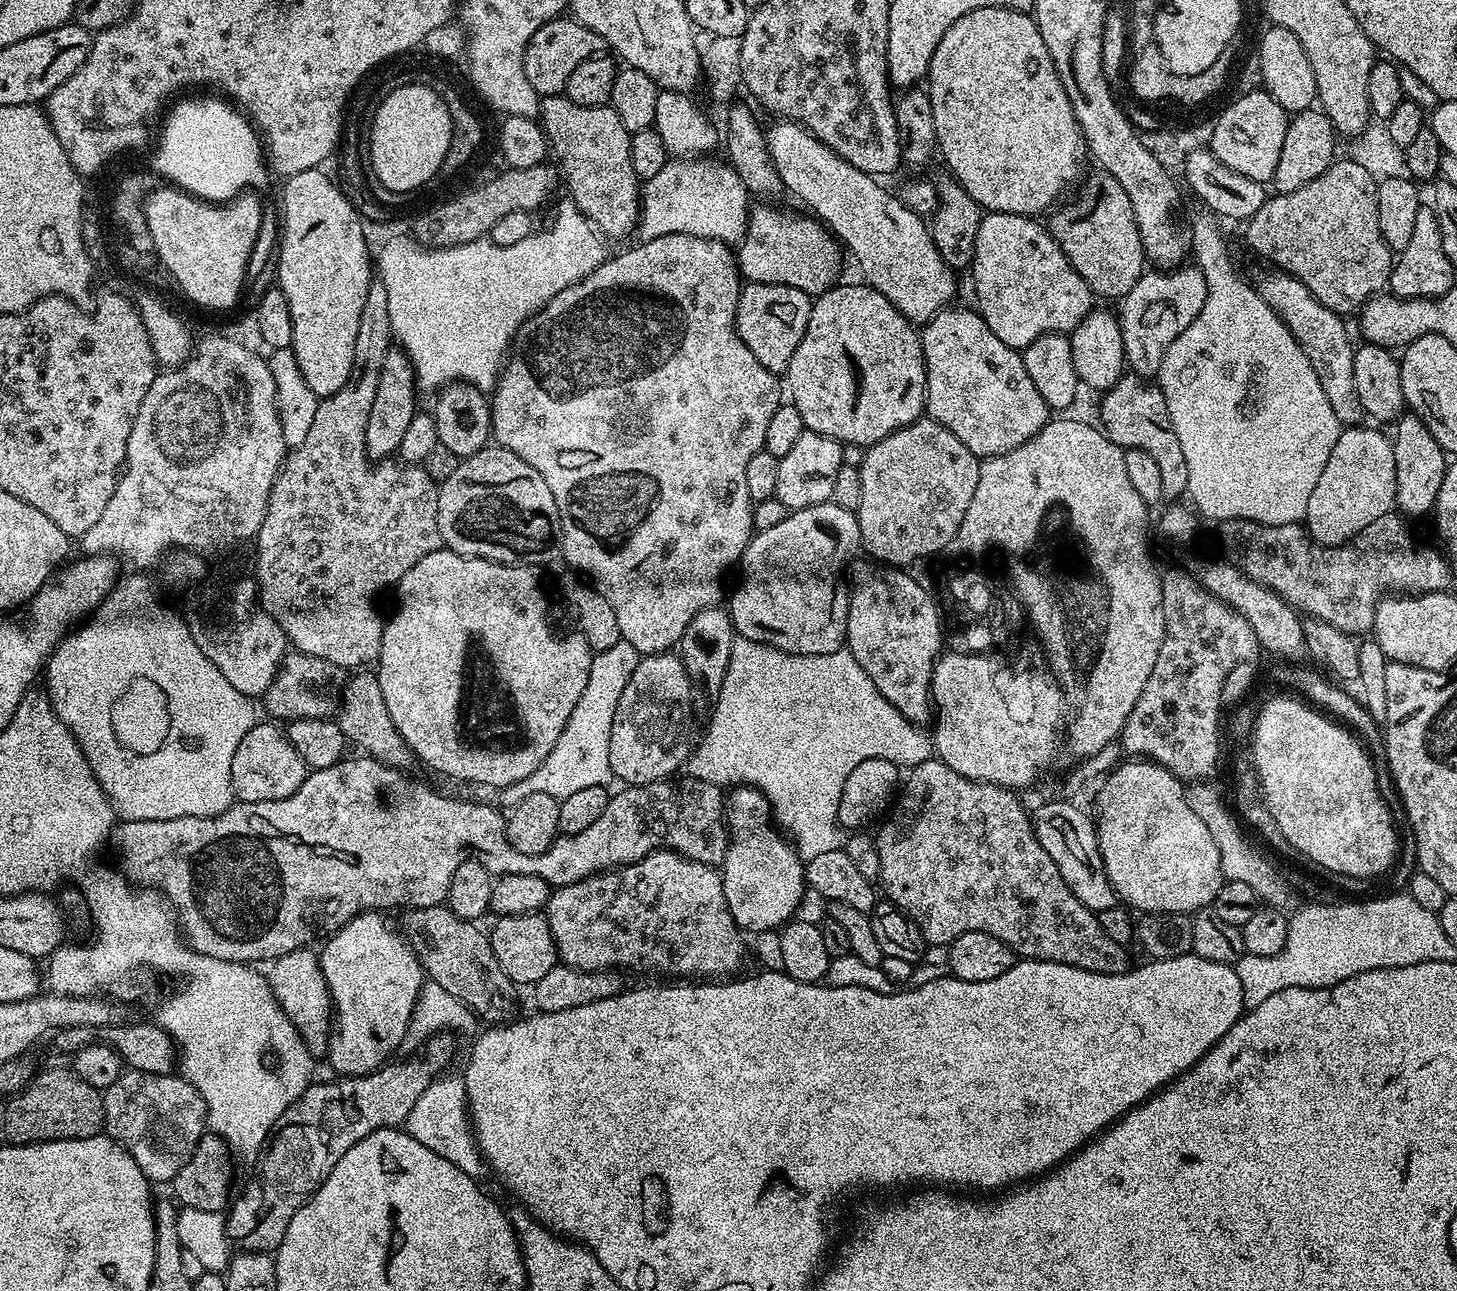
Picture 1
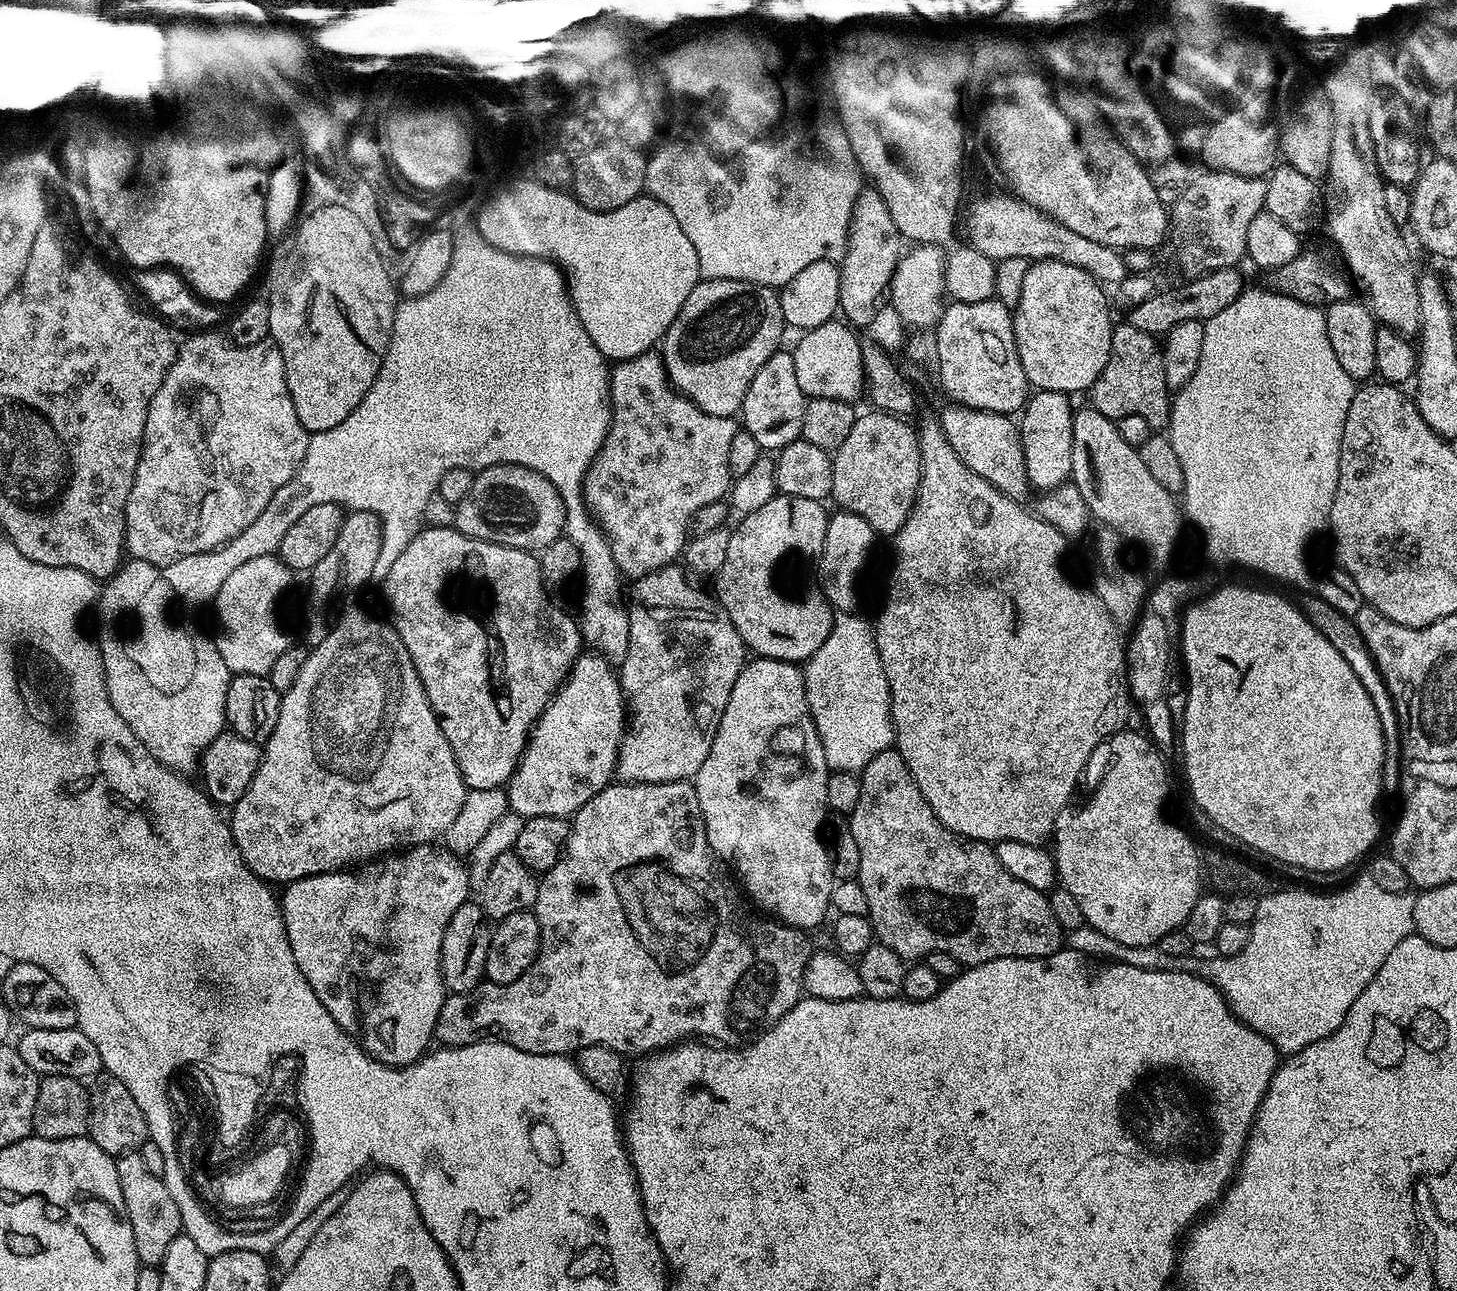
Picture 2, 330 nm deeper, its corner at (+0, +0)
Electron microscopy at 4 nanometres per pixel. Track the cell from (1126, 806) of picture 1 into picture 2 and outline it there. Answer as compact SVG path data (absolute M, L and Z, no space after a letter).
M1121 730L1111 737L1107 748L1109 747L1108 752L1112 755L1112 761L1109 762L1108 769L1105 770L1104 777L1100 780L1100 785L1093 790L1092 797L1077 812L1066 810L1056 819L1054 859L1059 883L1066 890L1070 890L1070 894L1074 894L1074 898L1078 901L1078 907L1084 915L1084 923L1087 927L1102 930L1102 934L1114 938L1114 942L1122 942L1122 946L1146 948L1159 945L1160 939L1166 934L1170 934L1176 928L1184 927L1190 910L1194 910L1194 902L1202 894L1202 888L1200 888L1200 880L1202 884L1202 860L1198 852L1196 856L1196 848L1192 845L1191 838L1178 825L1171 824L1164 817L1164 803L1168 800L1168 768L1164 765L1165 757L1143 731L1140 731L1141 733L1128 731Z

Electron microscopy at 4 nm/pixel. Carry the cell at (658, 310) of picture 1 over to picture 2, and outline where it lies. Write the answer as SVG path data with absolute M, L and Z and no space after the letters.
M655 351L644 352L633 360L621 360L611 369L610 372L610 399L612 401L612 425L608 428L608 436L604 440L604 446L600 453L592 459L588 473L584 475L584 506L594 517L608 541L612 551L614 562L620 567L625 577L639 578L648 576L660 568L667 568L673 563L672 560L681 555L684 545L690 539L689 524L698 510L704 506L710 506L716 501L723 501L730 492L730 473L728 471L728 459L730 458L730 442L738 431L738 424L731 416L708 416L702 409L692 403L686 396L680 395L668 382L668 372L664 369L663 355Z

